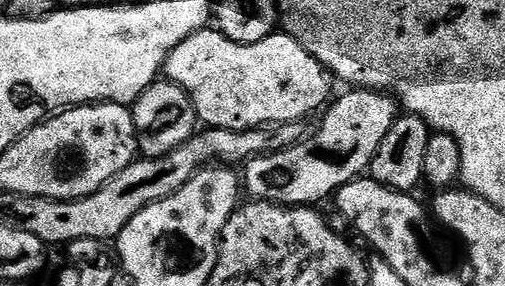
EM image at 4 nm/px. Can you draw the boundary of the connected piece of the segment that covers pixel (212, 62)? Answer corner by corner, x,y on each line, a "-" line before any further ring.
218,29
198,31
189,37
185,37
185,41
181,41
181,45
177,45
177,49
173,49
173,53
169,53
165,75
170,82
177,84
190,97
191,104
195,110
196,120
200,124
207,127
216,127
217,129
229,129
230,131
252,131
255,127
265,127
277,123
298,123
306,120
306,115
311,115
314,111
316,113
322,112
332,98
331,83
333,84
333,76
328,71
327,66
321,61
317,61
317,57
313,57
313,53
306,51
298,41
286,33
270,35
265,37
265,41
257,41
253,45
241,45
240,43
229,41
229,37
225,37

